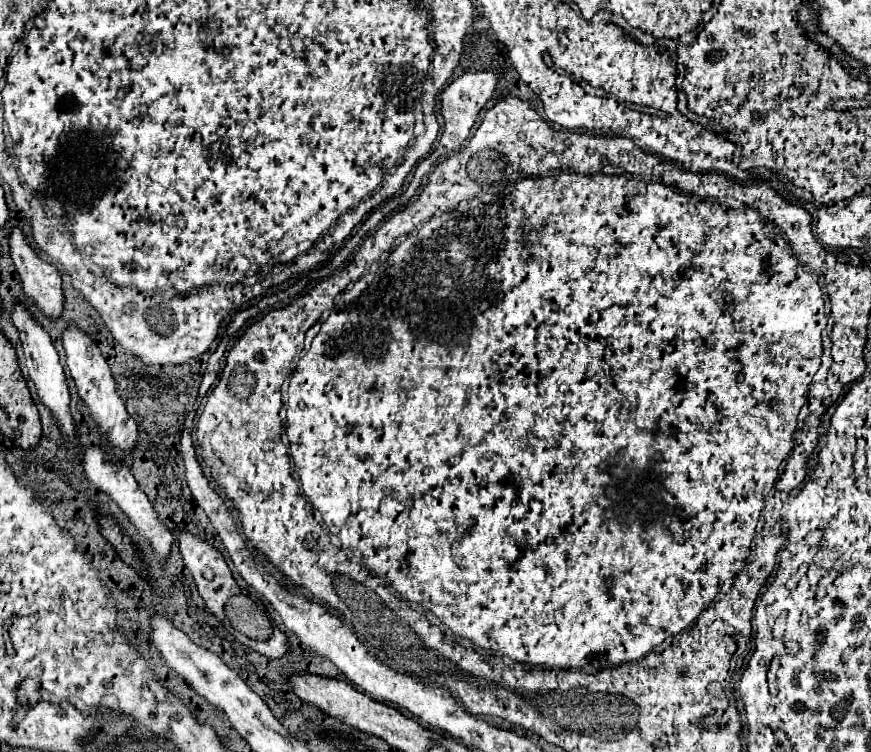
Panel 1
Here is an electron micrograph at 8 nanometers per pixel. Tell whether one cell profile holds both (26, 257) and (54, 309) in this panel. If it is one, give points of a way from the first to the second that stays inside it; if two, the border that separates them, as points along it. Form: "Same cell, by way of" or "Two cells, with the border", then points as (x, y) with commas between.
Same cell, by way of (43, 282)

